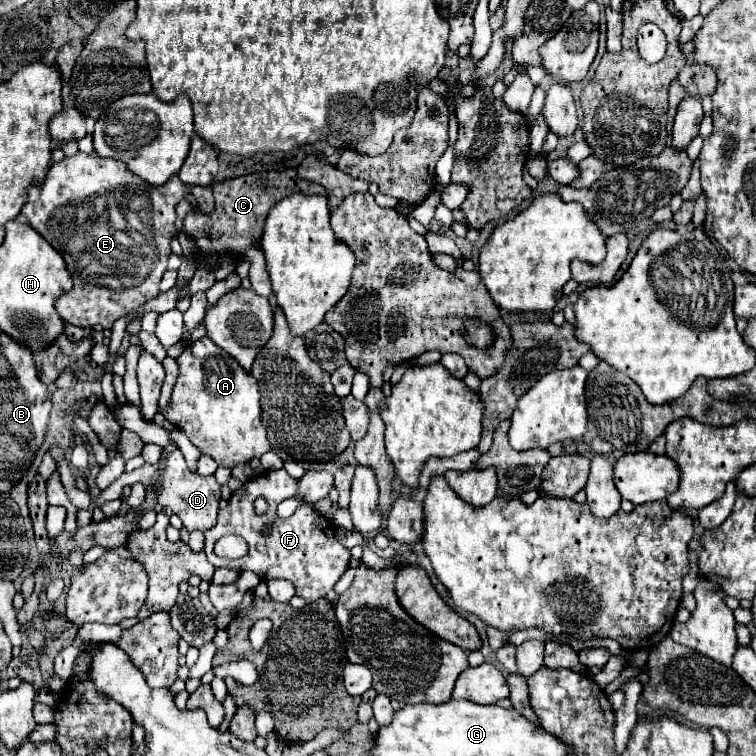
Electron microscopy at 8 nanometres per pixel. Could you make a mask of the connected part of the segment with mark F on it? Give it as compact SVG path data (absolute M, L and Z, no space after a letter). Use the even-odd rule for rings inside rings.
M266 470L258 474L256 478L244 482L238 490L234 490L232 498L228 500L228 506L218 512L218 522L214 528L206 532L206 556L214 564L214 567L232 568L238 572L250 570L258 574L262 580L272 578L286 578L294 584L296 596L302 596L308 604L316 602L318 598L324 598L338 578L344 574L344 570L350 564L350 550L338 542L332 530L332 522L324 516L320 516L314 508L300 506L290 518L280 518L276 514L276 506L294 496L298 492L298 478L292 478L286 470ZM258 496L264 496L268 500L268 510L264 514L254 512L254 500ZM222 534L238 534L248 542L248 554L236 560L218 558L212 550L216 540Z

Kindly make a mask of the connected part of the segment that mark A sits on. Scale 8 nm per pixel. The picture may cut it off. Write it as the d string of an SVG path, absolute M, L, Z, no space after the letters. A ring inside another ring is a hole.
M208 336L188 344L184 352L176 358L178 362L178 380L172 392L172 402L166 412L166 418L178 426L180 430L186 432L190 442L200 448L202 454L208 454L210 458L216 460L218 466L232 468L240 462L250 462L254 456L262 456L268 452L272 446L268 442L266 428L260 422L260 392L258 392L258 382L256 378L244 370L228 352L218 348Z

